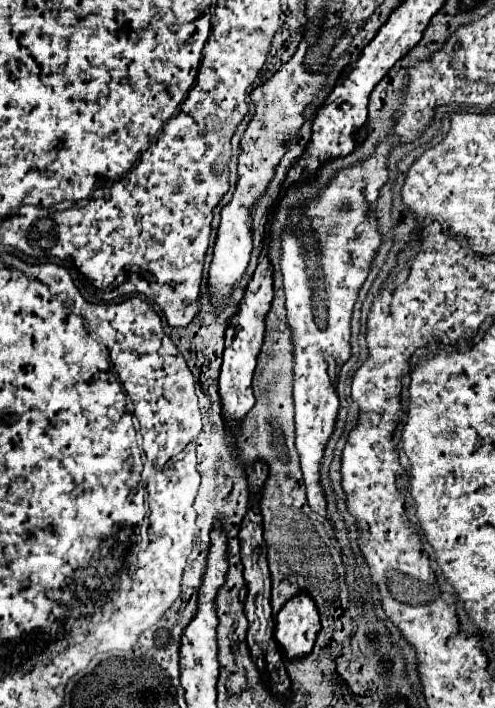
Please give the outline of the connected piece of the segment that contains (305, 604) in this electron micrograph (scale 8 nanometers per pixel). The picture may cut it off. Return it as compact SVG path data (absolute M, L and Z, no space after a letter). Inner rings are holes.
M306 593L292 597L276 617L276 643L288 659L302 659L308 655L318 631L320 617L314 601Z

